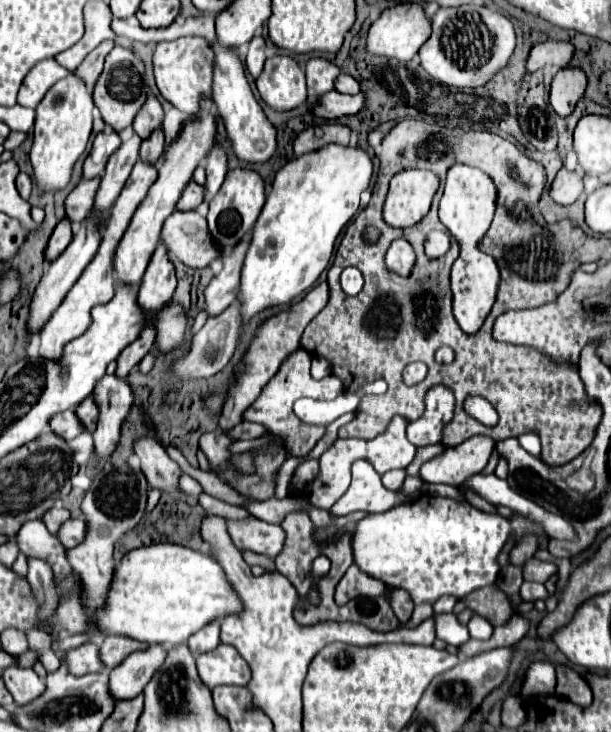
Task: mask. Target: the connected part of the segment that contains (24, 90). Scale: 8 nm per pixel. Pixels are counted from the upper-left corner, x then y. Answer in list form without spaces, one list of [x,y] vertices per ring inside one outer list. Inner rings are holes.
[[[54,58],[38,62],[22,82],[22,88],[18,92],[18,104],[26,108],[36,108],[44,94],[64,76],[68,76],[68,70],[62,68]]]

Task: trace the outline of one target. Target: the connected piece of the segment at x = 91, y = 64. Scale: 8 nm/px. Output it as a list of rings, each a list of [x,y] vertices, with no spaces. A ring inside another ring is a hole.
[[[104,40],[102,44],[98,44],[98,48],[94,48],[94,52],[90,52],[90,56],[86,56],[86,60],[78,66],[76,74],[86,82],[88,88],[92,88],[102,72],[104,66],[104,56],[114,48],[114,44],[110,44],[110,40]]]

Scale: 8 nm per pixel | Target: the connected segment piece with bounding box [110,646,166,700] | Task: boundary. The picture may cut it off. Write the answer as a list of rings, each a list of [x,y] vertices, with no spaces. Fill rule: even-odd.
[[[150,646],[144,652],[130,654],[120,666],[110,670],[110,692],[116,700],[130,700],[138,696],[154,670],[162,666],[166,652],[160,646]]]

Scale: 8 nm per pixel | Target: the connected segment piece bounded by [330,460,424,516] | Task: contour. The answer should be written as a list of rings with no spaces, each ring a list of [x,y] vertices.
[[[356,460],[352,464],[352,486],[348,492],[330,508],[332,516],[346,516],[350,512],[356,512],[360,508],[366,508],[366,512],[386,512],[394,508],[396,504],[406,502],[416,492],[422,490],[422,478],[420,476],[406,476],[400,490],[392,492],[382,486],[382,480],[378,472],[370,466],[366,460]]]

